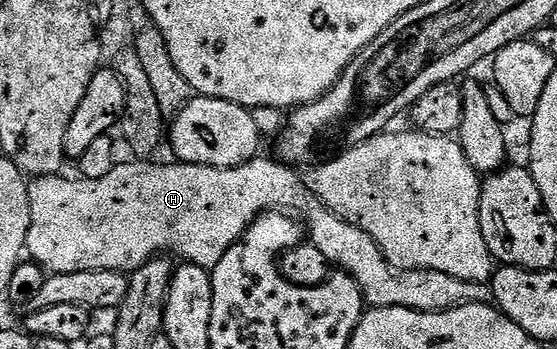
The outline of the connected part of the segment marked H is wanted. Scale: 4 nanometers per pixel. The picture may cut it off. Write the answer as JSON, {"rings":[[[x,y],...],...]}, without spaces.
{"rings":[[[257,157],[237,167],[211,167],[179,161],[120,161],[114,169],[110,169],[110,173],[106,173],[106,177],[97,179],[64,179],[63,174],[33,178],[28,185],[30,229],[26,244],[27,254],[39,263],[45,272],[54,275],[79,271],[131,273],[168,251],[180,251],[181,260],[211,269],[218,265],[218,261],[222,261],[226,249],[230,249],[243,237],[244,231],[258,216],[266,211],[287,209],[303,220],[310,241],[315,247],[322,249],[329,264],[347,272],[358,281],[360,292],[364,294],[365,304],[369,308],[405,307],[415,311],[445,311],[460,307],[463,303],[493,302],[489,284],[462,281],[458,277],[452,277],[450,273],[440,273],[434,269],[400,271],[390,265],[382,249],[378,249],[374,237],[370,237],[370,233],[362,233],[358,225],[350,225],[350,221],[338,217],[326,207],[309,189],[307,182],[292,172],[295,170],[289,164],[275,158],[264,158]]]}

